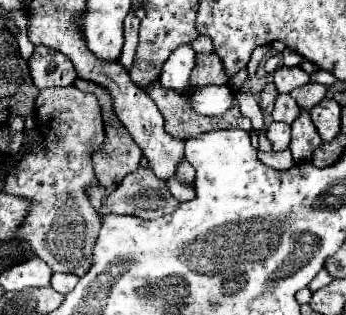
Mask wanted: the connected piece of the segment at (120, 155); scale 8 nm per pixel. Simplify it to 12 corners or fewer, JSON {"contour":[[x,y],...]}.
{"contour":[[75,80],[101,104],[107,142],[93,156],[101,186],[115,186],[143,154],[115,118],[107,90]]}

